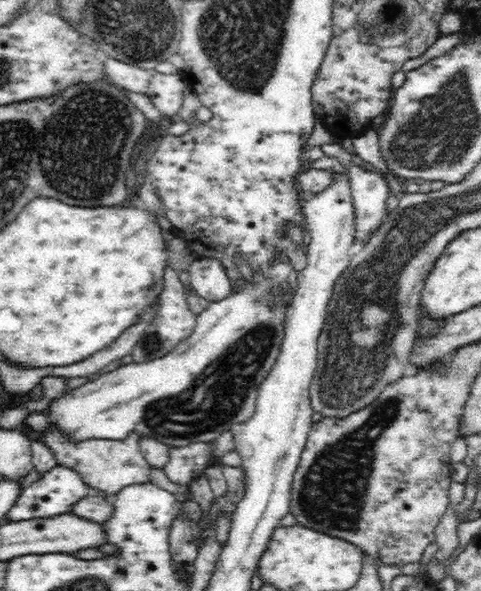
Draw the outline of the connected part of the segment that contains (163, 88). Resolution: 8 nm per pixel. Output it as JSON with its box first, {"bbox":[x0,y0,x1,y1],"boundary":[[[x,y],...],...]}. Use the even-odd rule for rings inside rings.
{"bbox":[148,73,186,117],"boundary":[[[154,73],[152,80],[150,80],[148,96],[162,114],[173,117],[175,114],[179,114],[179,110],[184,102],[186,88],[180,73]]]}

